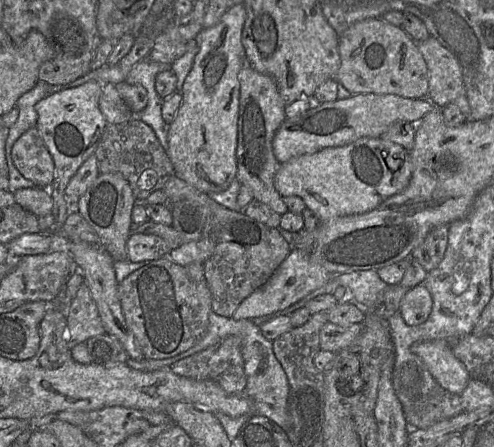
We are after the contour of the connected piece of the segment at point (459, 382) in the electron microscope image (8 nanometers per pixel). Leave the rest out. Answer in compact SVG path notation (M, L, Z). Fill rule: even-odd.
M445 340L416 342L411 351L425 364L434 379L444 389L460 395L466 388L470 374L453 353L452 345Z

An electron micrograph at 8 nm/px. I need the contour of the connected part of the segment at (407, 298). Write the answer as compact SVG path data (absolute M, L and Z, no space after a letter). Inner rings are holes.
M423 283L407 291L401 301L399 313L407 324L417 326L429 318L432 307L431 293Z

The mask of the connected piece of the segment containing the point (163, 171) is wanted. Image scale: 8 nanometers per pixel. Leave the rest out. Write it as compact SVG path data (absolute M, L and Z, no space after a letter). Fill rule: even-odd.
M136 117L119 124L107 124L94 154L99 173L121 174L128 181L134 197L139 201L147 199L153 191L162 189L175 175L168 154L153 129Z

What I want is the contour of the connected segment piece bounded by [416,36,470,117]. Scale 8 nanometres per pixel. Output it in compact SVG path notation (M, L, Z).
M432 36L416 43L428 68L428 99L440 108L453 103L468 117L470 105L461 66L455 55Z

